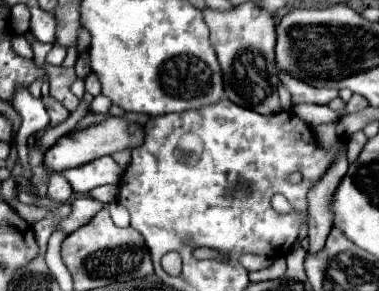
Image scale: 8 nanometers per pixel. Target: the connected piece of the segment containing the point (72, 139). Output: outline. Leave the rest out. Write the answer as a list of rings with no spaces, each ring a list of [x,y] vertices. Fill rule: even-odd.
[[[107,116],[107,120],[93,124],[85,130],[75,130],[71,134],[65,134],[59,138],[55,146],[51,146],[45,154],[45,166],[51,172],[61,172],[67,168],[77,168],[81,164],[87,164],[91,160],[97,160],[101,156],[109,156],[119,150],[131,150],[135,146],[143,144],[143,126],[127,120],[127,118],[117,118],[117,116]]]

